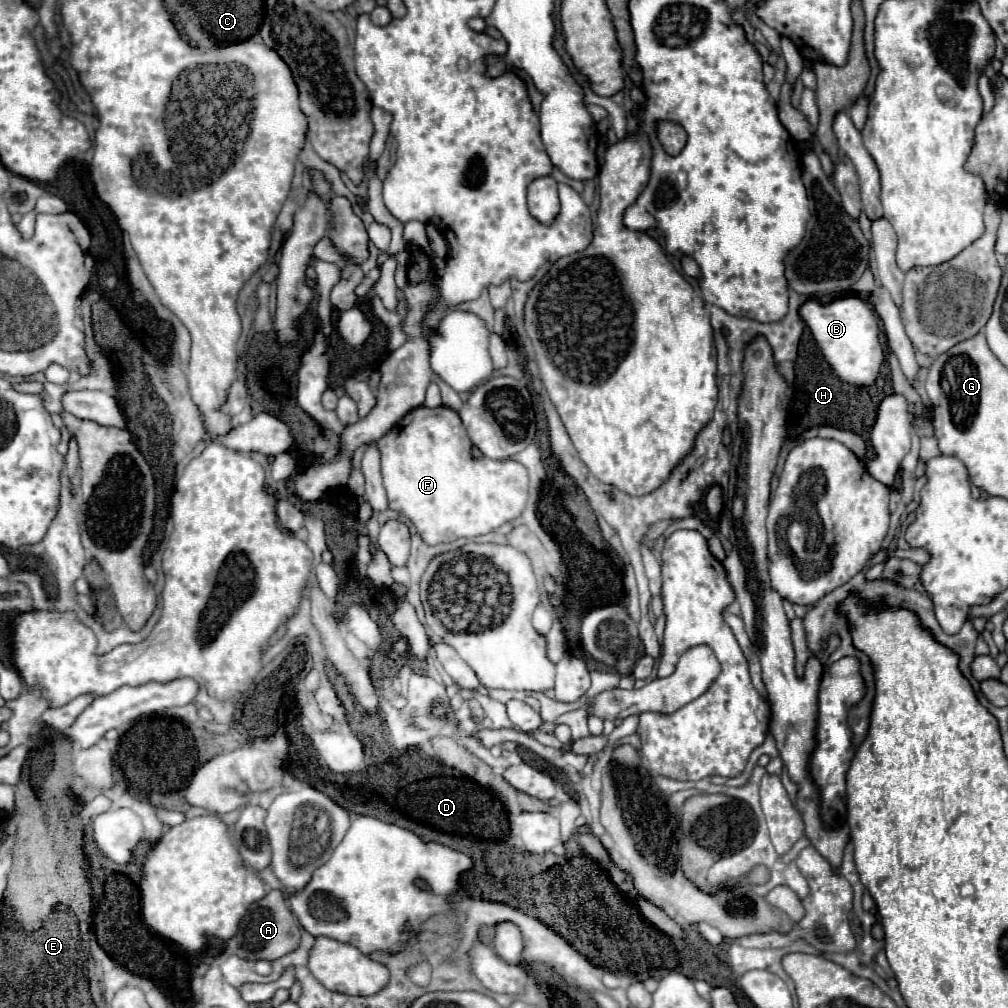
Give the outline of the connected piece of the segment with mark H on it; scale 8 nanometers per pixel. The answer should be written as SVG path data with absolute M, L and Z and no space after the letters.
M808 327L804 329L799 348L798 357L795 361L795 379L793 381L793 407L789 407L791 415L787 417L787 437L789 439L797 439L803 431L811 429L811 427L819 427L819 425L829 425L835 429L845 429L845 431L853 431L857 435L863 437L863 441L867 443L867 457L863 463L871 461L875 457L875 451L869 443L869 431L871 425L875 423L875 415L877 415L877 407L879 401L887 395L891 395L891 373L887 363L881 367L881 375L877 379L875 385L871 387L853 387L853 385L845 385L835 373L833 369L829 369L827 361L821 357L821 351L817 349L815 341Z

